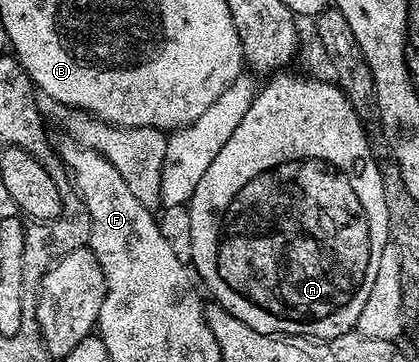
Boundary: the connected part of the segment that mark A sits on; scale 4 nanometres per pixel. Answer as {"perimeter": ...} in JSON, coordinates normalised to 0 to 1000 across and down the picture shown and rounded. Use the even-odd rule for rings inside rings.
{"perimeter":[[[683,191],[671,202],[654,202],[642,210],[644,218],[635,229],[635,243],[618,249],[609,260],[601,290],[592,301],[592,312],[582,312],[582,334],[573,334],[573,345],[563,345],[563,367],[554,367],[554,378],[544,378],[544,392],[535,398],[535,412],[525,412],[525,423],[516,423],[516,445],[506,445],[506,456],[496,456],[496,470],[487,475],[487,489],[477,489],[477,511],[468,511],[468,533],[458,533],[453,558],[453,608],[458,610],[458,699],[453,702],[453,727],[468,751],[470,768],[492,779],[492,793],[504,804],[508,834],[525,840],[544,865],[554,865],[554,876],[563,876],[573,887],[582,887],[582,898],[592,898],[601,909],[611,909],[611,920],[630,920],[632,925],[659,925],[666,931],[721,931],[711,925],[742,925],[737,934],[749,942],[785,942],[811,931],[814,925],[833,925],[847,912],[852,878],[869,856],[869,837],[878,826],[878,815],[888,801],[888,787],[897,773],[897,743],[907,735],[907,699],[916,699],[916,688],[931,671],[931,624],[926,622],[926,566],[916,566],[916,511],[907,489],[907,467],[902,448],[893,442],[893,425],[883,409],[883,392],[874,387],[874,359],[864,354],[859,323],[850,312],[850,301],[840,301],[840,290],[826,276],[826,260],[816,254],[816,243],[804,227],[785,224],[776,229],[768,218],[728,218],[721,207],[699,207],[699,193]]]}

